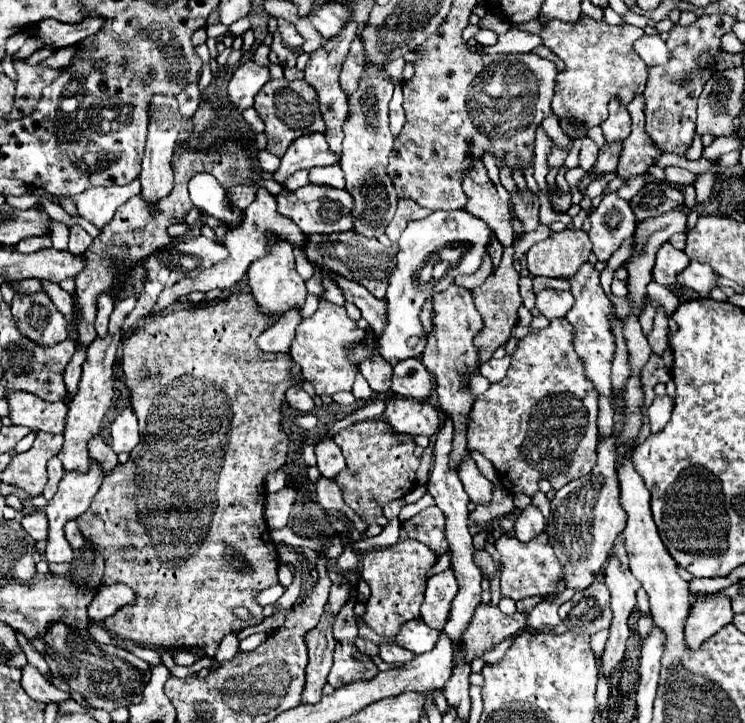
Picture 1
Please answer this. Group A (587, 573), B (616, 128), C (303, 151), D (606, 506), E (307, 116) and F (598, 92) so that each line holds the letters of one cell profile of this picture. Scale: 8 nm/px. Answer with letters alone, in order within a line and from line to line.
A D
B
C
E
F

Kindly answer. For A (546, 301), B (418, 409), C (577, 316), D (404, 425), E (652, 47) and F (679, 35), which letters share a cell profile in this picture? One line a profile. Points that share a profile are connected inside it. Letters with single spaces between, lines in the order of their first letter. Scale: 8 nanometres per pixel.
A
B D
C
E
F

